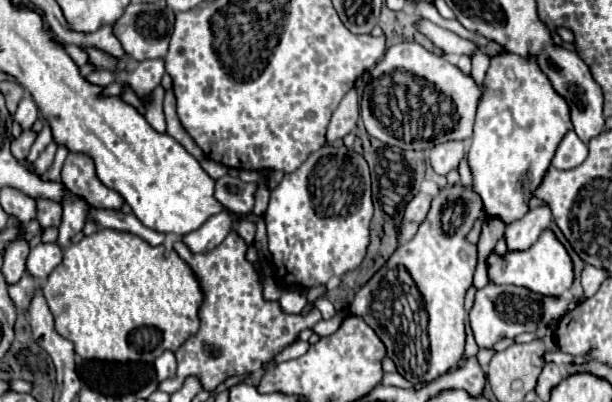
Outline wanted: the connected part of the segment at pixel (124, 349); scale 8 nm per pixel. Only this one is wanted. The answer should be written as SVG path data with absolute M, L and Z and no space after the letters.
M101 228L65 248L63 262L49 275L42 293L53 315L55 330L75 344L77 356L109 362L153 362L165 350L177 352L187 338L197 334L201 324L199 310L205 300L199 278L175 250L167 250L163 244L151 246L135 234L111 228Z

